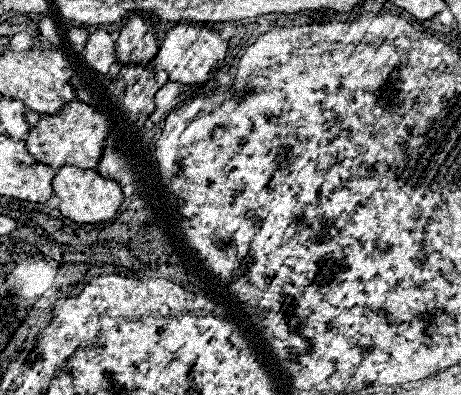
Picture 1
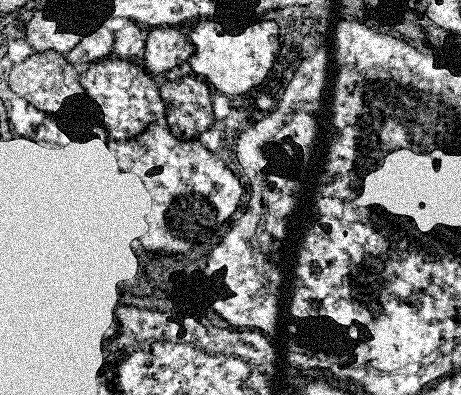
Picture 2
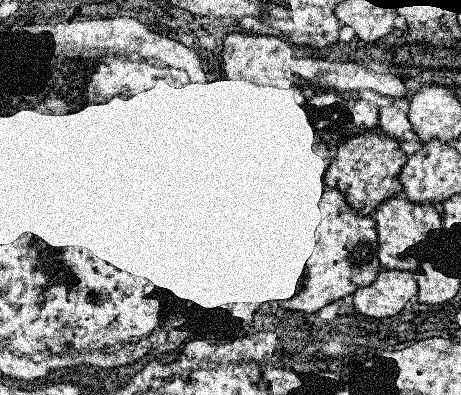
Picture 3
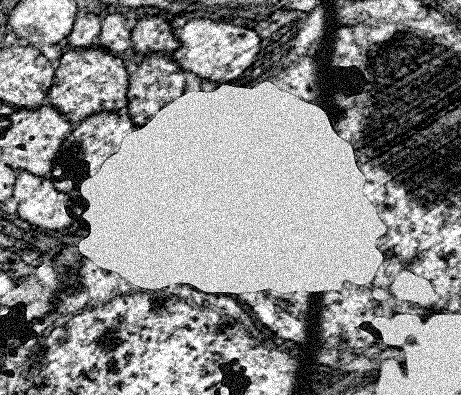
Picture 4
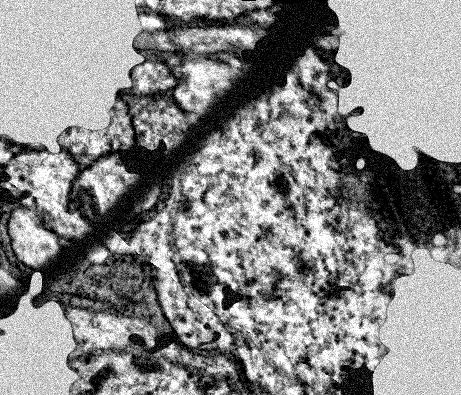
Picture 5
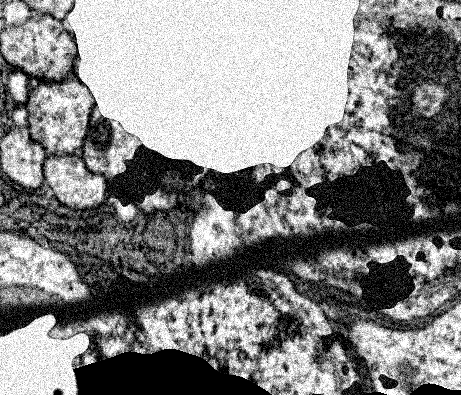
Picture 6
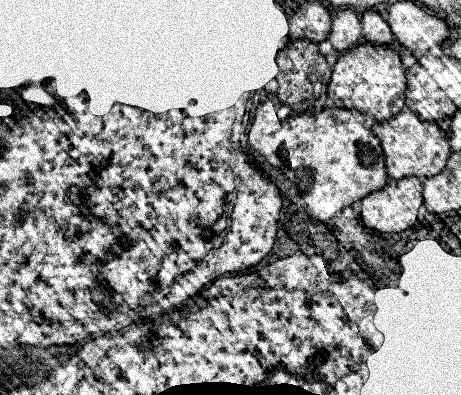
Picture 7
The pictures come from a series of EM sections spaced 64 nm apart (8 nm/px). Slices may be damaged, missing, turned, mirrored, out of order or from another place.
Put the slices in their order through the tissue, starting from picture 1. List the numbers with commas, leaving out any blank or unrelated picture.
1, 7, 4, 5, 6, 3, 2

